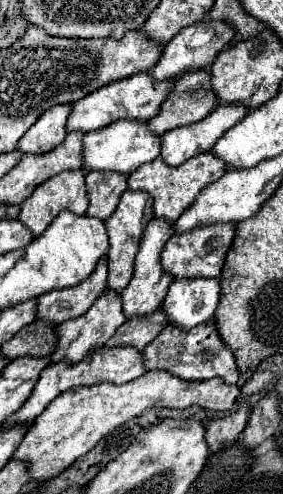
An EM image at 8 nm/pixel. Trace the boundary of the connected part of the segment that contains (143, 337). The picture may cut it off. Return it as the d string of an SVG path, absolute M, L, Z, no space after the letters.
M156 310L150 318L144 320L134 320L134 322L124 322L114 336L108 340L106 346L132 346L136 350L142 350L146 344L150 344L156 334L166 326L166 316L162 310Z

